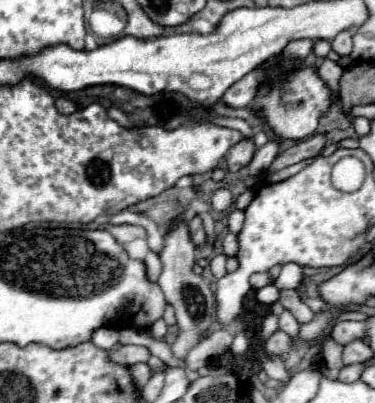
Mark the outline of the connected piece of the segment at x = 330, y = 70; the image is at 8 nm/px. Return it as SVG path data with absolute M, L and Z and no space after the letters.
M323 59L323 63L317 69L317 73L329 85L329 89L333 91L333 95L337 95L335 99L339 99L339 77L341 77L341 71L343 69L335 61L331 61L331 59Z

